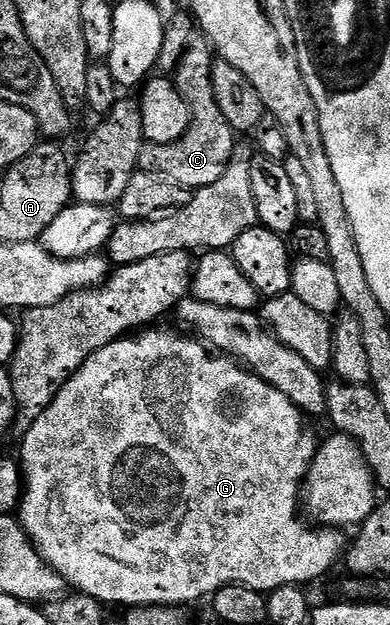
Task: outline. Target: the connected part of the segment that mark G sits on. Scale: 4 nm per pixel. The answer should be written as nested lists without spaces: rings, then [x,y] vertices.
[[[160,328],[141,329],[131,336],[119,338],[117,342],[106,344],[106,348],[94,352],[94,356],[87,358],[82,364],[82,368],[78,368],[78,372],[74,372],[67,384],[57,392],[52,403],[42,412],[42,416],[38,416],[38,420],[34,420],[34,424],[30,429],[23,431],[22,438],[24,438],[24,443],[20,446],[20,454],[18,453],[18,461],[22,467],[22,497],[18,505],[18,521],[21,529],[24,530],[29,541],[32,542],[33,549],[40,554],[40,558],[44,563],[54,572],[58,572],[58,576],[63,578],[73,591],[85,594],[91,598],[97,598],[99,602],[105,604],[113,602],[116,606],[124,606],[123,608],[131,608],[133,606],[183,607],[185,605],[184,602],[196,602],[199,598],[204,597],[204,599],[207,599],[224,586],[245,586],[246,588],[254,588],[261,592],[267,592],[277,590],[283,586],[300,586],[301,584],[305,584],[304,582],[312,582],[315,578],[322,577],[335,562],[337,565],[341,561],[346,549],[346,538],[340,535],[343,533],[339,529],[313,528],[303,517],[300,519],[296,515],[296,506],[298,510],[298,499],[302,494],[304,475],[308,472],[308,465],[312,463],[312,455],[315,454],[317,448],[317,443],[315,441],[312,442],[311,436],[304,434],[305,415],[300,413],[300,409],[294,403],[286,400],[286,396],[282,396],[282,392],[278,392],[278,388],[268,386],[259,376],[253,374],[251,370],[244,369],[239,362],[233,362],[227,356],[213,356],[210,353],[209,347],[203,341],[189,336],[179,329],[176,329],[177,331],[156,329]]]

